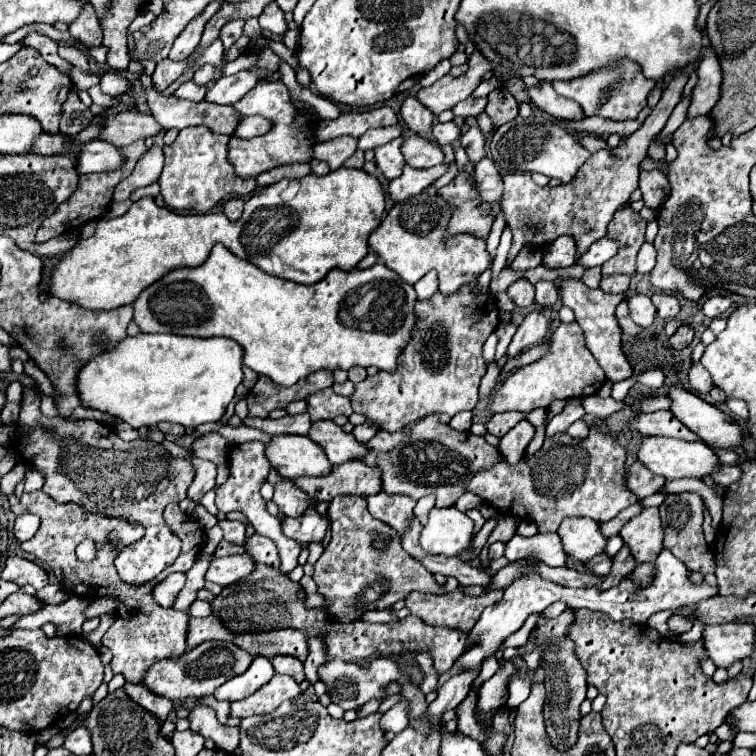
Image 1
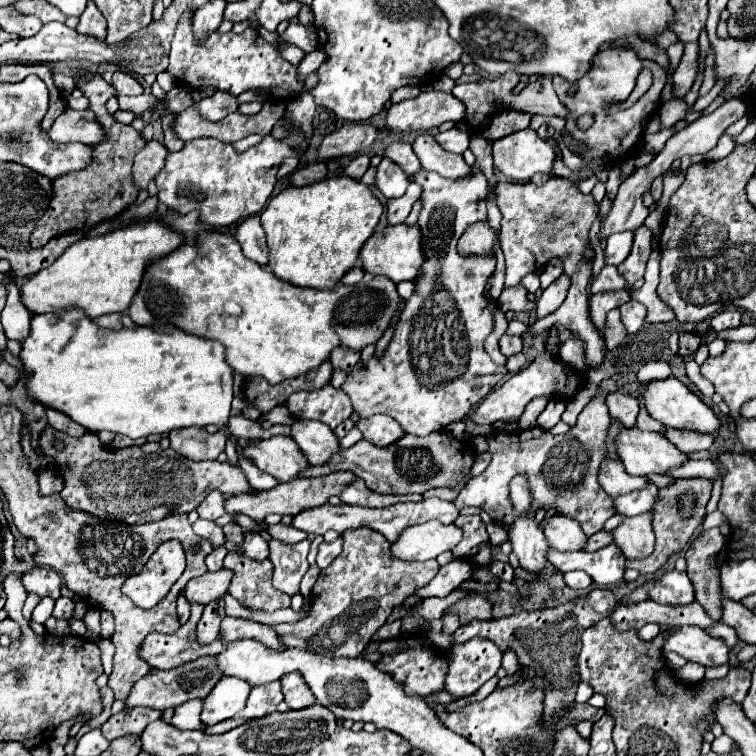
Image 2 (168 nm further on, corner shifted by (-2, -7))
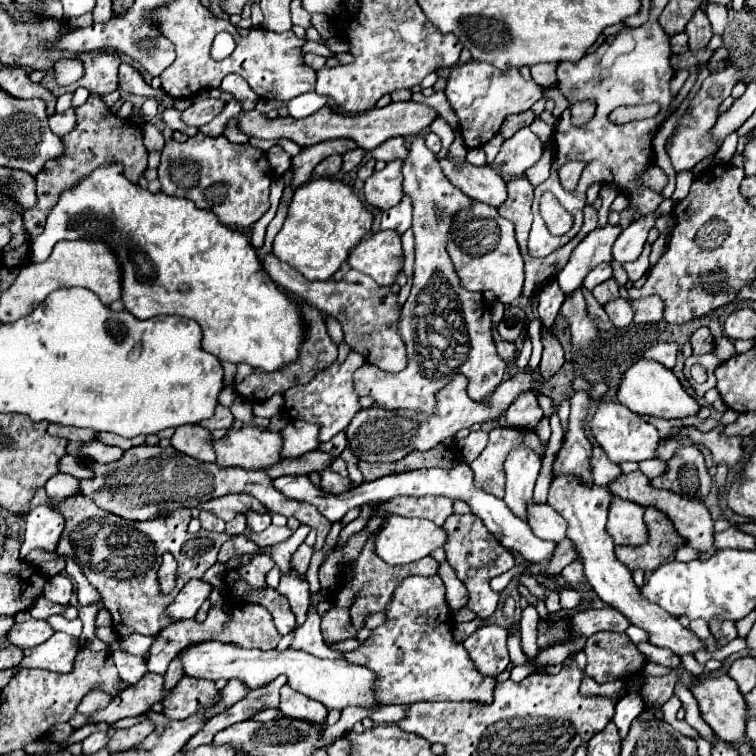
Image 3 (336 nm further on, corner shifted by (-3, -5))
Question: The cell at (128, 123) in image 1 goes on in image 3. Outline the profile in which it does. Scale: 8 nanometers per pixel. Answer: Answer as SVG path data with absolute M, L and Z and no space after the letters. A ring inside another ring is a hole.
M68 108L62 114L56 112L56 114L50 116L50 130L54 134L58 134L58 136L64 136L64 134L68 134L74 128L74 122L76 122L76 114L74 114L72 108Z

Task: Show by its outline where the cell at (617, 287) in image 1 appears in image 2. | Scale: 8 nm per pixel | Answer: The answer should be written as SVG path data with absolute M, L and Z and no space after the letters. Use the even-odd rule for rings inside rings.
M603 266L601 274L597 278L593 278L591 282L591 294L597 294L597 292L617 292L617 290L625 290L627 282L625 278L617 272L615 266Z

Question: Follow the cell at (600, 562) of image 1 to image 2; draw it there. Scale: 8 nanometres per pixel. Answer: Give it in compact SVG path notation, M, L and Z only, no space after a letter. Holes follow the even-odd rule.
M573 570L573 572L565 572L565 584L575 590L583 590L593 584L593 578L583 570Z

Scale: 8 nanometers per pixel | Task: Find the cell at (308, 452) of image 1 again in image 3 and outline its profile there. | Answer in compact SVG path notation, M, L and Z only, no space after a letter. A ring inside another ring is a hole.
M258 426L228 430L222 438L212 438L216 462L220 468L240 466L246 470L264 470L282 460L282 436Z

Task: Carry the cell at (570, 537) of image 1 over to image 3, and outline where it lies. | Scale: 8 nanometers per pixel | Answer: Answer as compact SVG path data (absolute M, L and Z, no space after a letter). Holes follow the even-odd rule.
M528 500L526 512L528 526L538 538L552 542L560 542L562 538L566 538L566 520L548 504L536 504L534 500Z

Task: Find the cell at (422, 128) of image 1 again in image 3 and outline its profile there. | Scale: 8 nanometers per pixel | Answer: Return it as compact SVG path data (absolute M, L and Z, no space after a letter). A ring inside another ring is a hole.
M450 158L440 160L440 166L444 174L454 182L454 186L458 186L472 200L490 204L494 208L500 208L506 202L506 182L494 168L478 168L468 162L464 162L462 168L456 168Z

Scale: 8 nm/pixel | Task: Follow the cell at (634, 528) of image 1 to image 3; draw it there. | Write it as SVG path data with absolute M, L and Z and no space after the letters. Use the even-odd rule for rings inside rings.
M618 496L610 502L606 532L612 536L614 544L642 544L646 542L646 526L642 520L644 508L622 500Z

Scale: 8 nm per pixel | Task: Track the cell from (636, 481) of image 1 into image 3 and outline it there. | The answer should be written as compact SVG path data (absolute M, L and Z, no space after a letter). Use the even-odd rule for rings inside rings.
M600 446L592 448L592 456L590 456L590 470L592 470L592 480L598 486L606 486L610 484L610 480L618 478L618 474L622 472L618 464L610 462L606 458L606 454L600 450Z

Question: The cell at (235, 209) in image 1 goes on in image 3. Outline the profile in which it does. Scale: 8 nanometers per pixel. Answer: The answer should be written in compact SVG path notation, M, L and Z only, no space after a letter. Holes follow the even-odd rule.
M274 254L266 256L264 270L268 276L278 282L282 288L290 290L298 298L310 302L316 306L320 312L334 316L344 330L344 340L346 344L368 358L370 364L378 366L384 372L400 372L408 366L406 358L406 346L398 334L398 320L400 320L400 304L398 304L398 294L390 290L390 286L378 286L370 276L360 274L356 270L348 270L346 276L336 282L336 280L324 280L324 282L310 282L302 274L298 274L294 268L286 266Z

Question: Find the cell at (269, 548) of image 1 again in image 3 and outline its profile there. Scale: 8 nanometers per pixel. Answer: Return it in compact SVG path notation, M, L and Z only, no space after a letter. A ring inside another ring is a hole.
M246 512L246 518L248 518L248 526L254 530L254 532L262 532L266 526L270 526L270 520L272 520L272 514L270 512L264 512L264 514L258 514L258 512Z

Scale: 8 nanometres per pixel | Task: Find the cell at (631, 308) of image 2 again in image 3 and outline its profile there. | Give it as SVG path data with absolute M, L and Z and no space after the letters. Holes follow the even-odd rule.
M616 298L616 300L606 302L606 304L604 304L604 310L606 310L608 318L612 320L612 324L614 324L616 328L628 326L628 324L632 322L632 318L634 318L634 312L632 312L630 302L624 300L624 298Z

